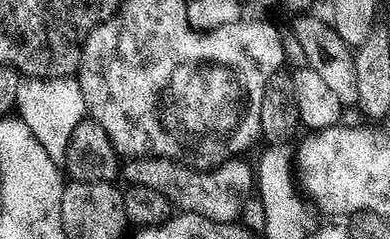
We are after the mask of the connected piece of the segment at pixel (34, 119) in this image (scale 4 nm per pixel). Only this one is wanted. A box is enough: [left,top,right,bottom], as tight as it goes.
[16,76,88,162]

